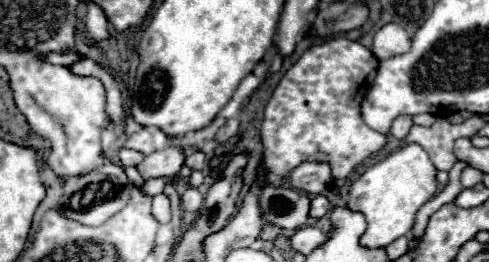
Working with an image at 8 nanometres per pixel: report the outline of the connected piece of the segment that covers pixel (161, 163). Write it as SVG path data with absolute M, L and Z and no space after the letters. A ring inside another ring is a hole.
M170 145L144 157L144 161L138 165L138 171L144 179L160 175L176 175L184 165L184 161L186 161L186 149Z

